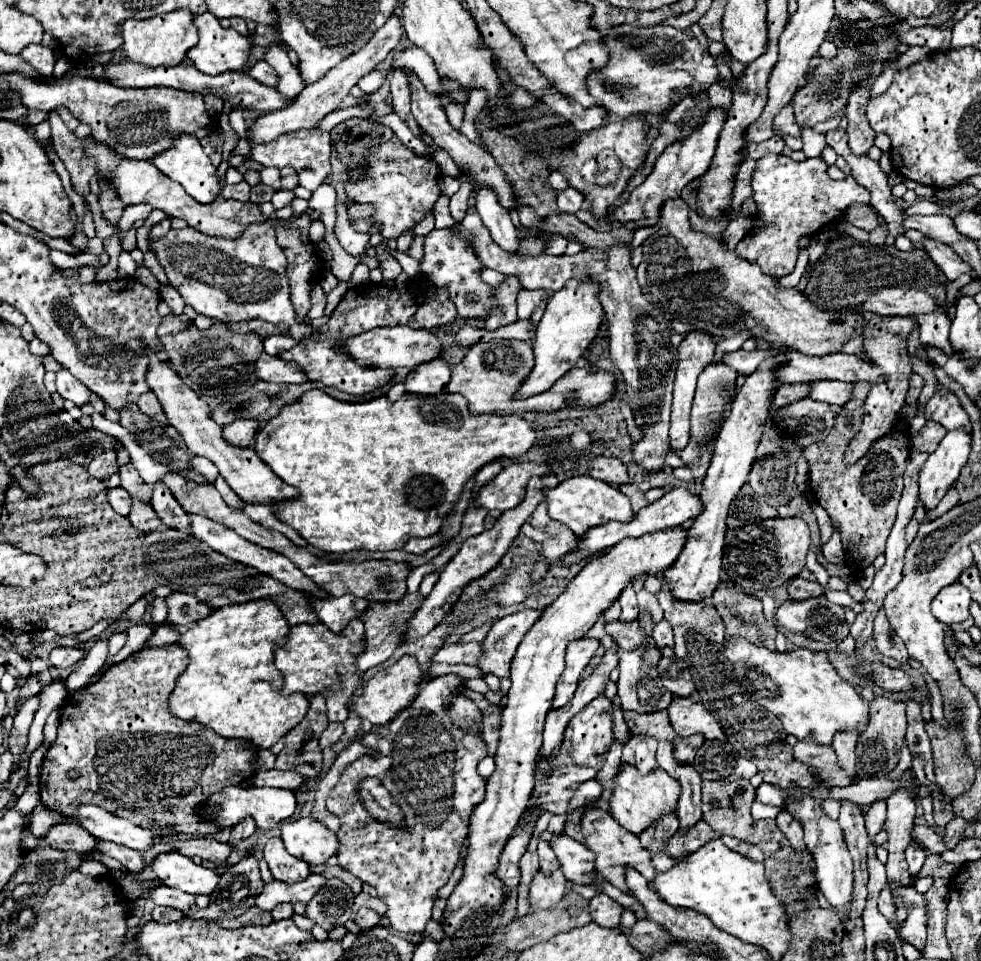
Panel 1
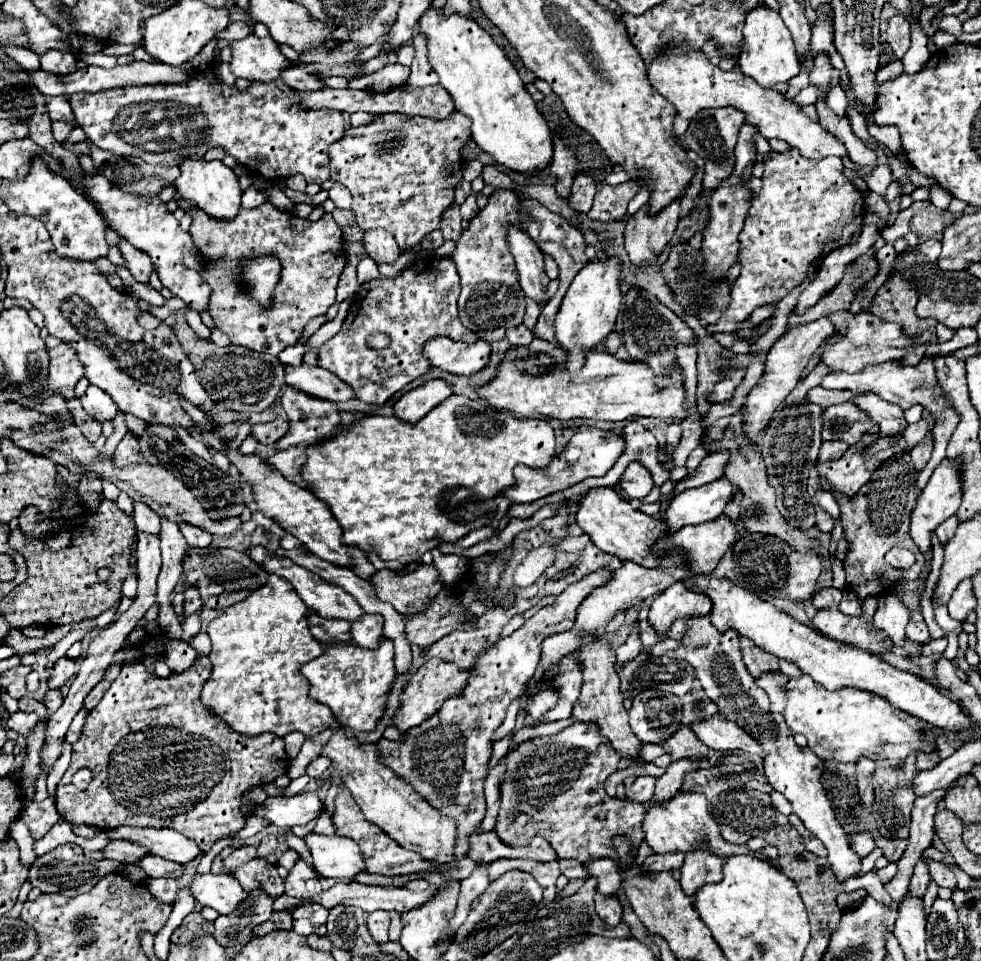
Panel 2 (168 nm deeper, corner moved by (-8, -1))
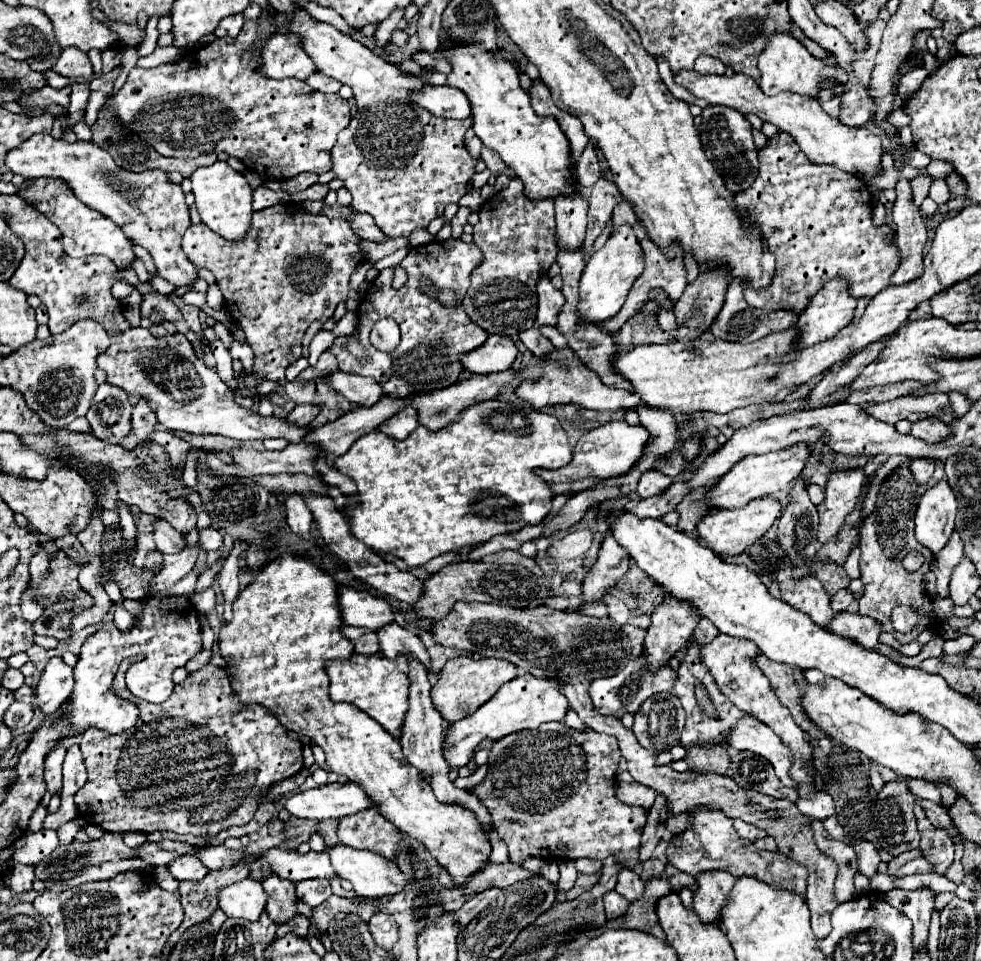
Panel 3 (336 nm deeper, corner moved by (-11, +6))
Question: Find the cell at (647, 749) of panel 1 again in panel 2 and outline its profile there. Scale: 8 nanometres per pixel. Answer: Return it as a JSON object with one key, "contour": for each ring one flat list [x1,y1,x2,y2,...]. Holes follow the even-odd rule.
{"contour":[[637,777,635,783,625,789,625,799,637,803,649,803,653,791,655,791,655,777]]}

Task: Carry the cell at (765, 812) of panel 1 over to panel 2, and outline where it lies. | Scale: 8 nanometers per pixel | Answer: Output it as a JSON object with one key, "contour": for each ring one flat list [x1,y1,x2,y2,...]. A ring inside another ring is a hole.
{"contour":[[771,793,771,801,773,801,773,807,777,809,777,811,781,811,783,815,791,815,793,813,793,809,791,809,791,803,781,795,781,793]]}

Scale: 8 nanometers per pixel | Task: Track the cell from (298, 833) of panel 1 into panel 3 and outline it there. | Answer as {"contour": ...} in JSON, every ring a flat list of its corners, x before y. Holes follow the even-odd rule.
{"contour":[[334,844,326,852,330,856,330,862,332,862,336,874,340,878,348,880,354,886,358,896,364,896,364,898,380,898,380,896,386,896,386,894,392,896,392,894,396,894,404,888,406,878,402,876,398,866,392,860,388,860,388,858,384,858,384,856,372,852,372,850,354,850,352,846]]}

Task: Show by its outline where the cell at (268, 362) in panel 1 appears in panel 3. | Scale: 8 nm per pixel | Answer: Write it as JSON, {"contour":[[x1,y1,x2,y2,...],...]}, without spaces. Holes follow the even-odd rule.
{"contour":[[334,370,326,376,322,376,322,380,332,390,336,390,344,398,348,398,350,402,356,402,360,406,372,406,382,398,382,388,374,378,364,378,364,376,348,374,342,370]]}

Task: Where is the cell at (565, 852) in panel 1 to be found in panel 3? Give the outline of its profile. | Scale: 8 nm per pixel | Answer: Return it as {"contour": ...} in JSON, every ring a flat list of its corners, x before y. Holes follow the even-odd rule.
{"contour":[[622,868,620,872,618,872,618,882,616,882,616,888,614,888,620,896,624,896,624,898,628,898,630,902,632,900,638,900,640,896,642,896,642,892,644,892,644,882,640,880,640,876,634,872,634,870,630,870,630,868]]}

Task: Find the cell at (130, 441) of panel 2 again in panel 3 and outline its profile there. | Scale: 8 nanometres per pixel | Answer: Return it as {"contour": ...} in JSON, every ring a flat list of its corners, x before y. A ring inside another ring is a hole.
{"contour":[[140,400,132,412,132,436,136,436,138,440,144,440,152,434,154,426,156,426,154,412,148,408,146,400]]}

